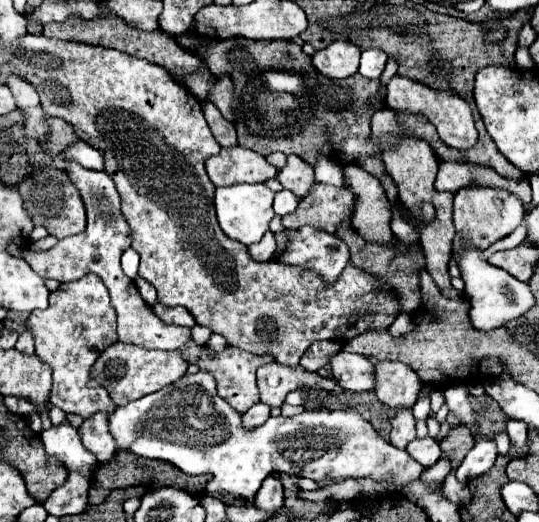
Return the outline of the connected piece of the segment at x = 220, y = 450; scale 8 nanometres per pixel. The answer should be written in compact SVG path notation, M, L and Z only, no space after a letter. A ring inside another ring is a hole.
M207 371L185 375L151 395L117 407L113 415L109 415L109 433L117 441L117 449L167 461L187 475L211 473L213 479L207 483L207 493L219 501L225 501L225 505L253 505L263 479L273 471L309 477L313 481L343 481L347 477L371 477L377 481L391 479L395 481L397 489L403 489L409 481L419 479L423 471L423 467L413 461L407 451L387 443L369 421L353 411L305 409L301 415L289 419L281 415L269 417L265 421L265 441L245 441L245 445L241 445L241 441L237 441L237 433L257 433L257 429L245 431L241 427L241 415L227 401L221 401L215 389L215 379Z

